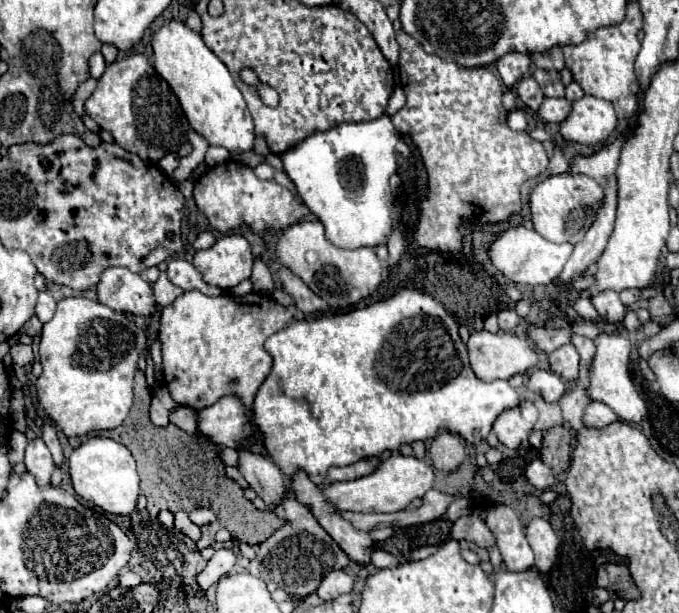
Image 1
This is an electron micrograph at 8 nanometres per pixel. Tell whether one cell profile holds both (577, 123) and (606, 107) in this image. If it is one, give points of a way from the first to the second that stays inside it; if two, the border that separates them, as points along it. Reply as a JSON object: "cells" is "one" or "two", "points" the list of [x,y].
{"cells":"one","points":[[595,118],[606,120]]}

